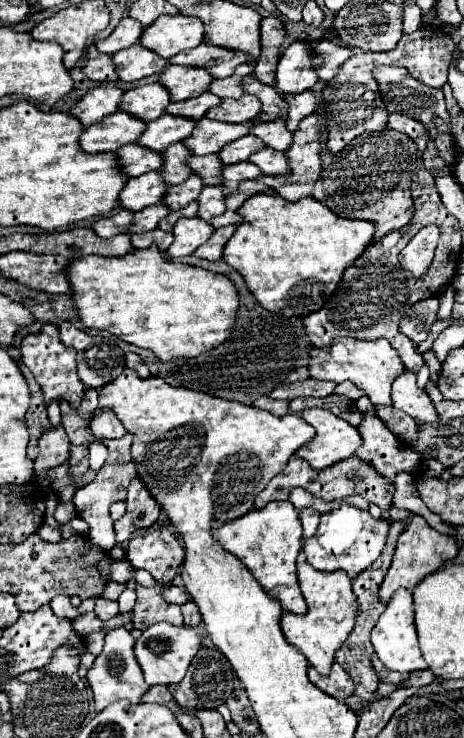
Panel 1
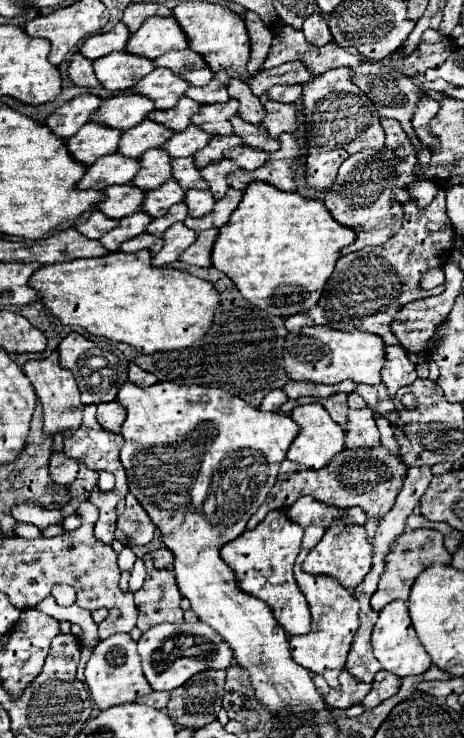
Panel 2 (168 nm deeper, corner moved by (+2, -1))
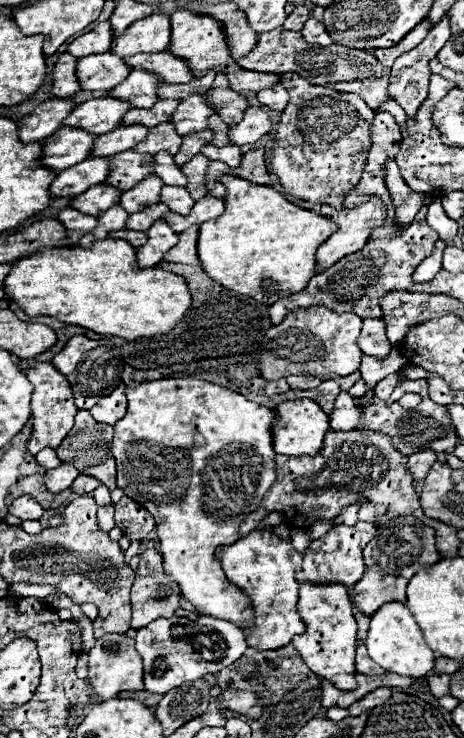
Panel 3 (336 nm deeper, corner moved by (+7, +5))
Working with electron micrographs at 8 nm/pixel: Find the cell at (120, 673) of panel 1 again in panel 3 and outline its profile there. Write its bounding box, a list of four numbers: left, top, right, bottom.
[89,634,143,700]

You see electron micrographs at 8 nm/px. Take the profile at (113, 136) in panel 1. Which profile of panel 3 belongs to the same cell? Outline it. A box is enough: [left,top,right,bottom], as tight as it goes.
[41,126,95,172]

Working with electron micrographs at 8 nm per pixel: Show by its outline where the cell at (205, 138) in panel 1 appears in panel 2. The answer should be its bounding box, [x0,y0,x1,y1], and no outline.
[162,124,214,158]

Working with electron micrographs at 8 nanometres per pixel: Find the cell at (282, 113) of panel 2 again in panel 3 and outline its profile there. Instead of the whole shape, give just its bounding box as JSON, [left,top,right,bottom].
[229,106,271,146]

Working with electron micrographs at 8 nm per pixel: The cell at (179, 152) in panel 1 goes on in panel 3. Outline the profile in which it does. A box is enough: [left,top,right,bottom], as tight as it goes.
[105,150,155,190]

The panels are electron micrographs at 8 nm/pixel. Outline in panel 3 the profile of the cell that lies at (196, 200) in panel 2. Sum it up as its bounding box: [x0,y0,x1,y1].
[161,186,195,216]

